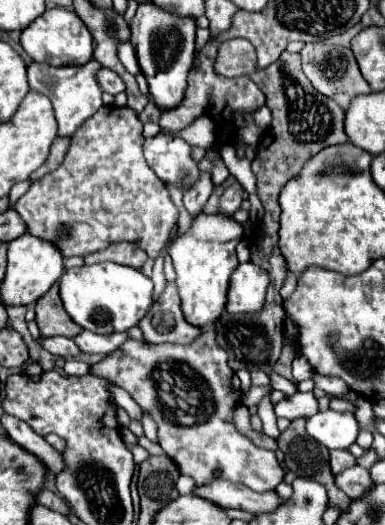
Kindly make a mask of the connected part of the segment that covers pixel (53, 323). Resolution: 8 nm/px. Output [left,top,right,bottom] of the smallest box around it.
[35,281,83,337]

